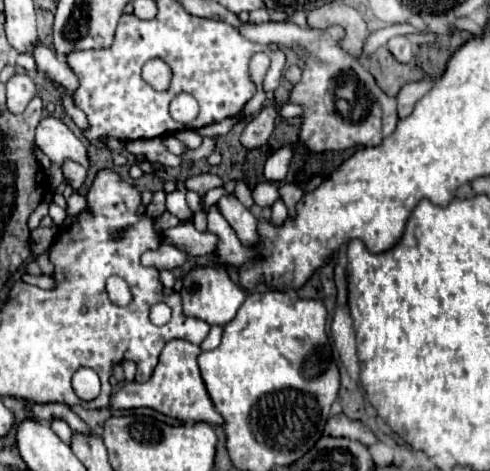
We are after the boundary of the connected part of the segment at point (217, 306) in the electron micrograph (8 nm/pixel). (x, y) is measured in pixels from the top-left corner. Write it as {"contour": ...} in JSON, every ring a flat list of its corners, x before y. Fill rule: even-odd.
{"contour":[[199,267,199,269,193,269,185,279,183,279,183,287,181,287,181,303,183,303,183,313,187,317,197,317,197,319,203,319,205,323,209,325,227,325,239,305,245,301,245,293,231,283,227,271,223,267]]}

